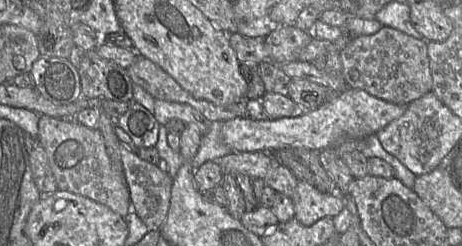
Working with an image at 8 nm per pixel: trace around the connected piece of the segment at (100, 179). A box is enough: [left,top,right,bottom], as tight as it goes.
[38,115,132,218]

